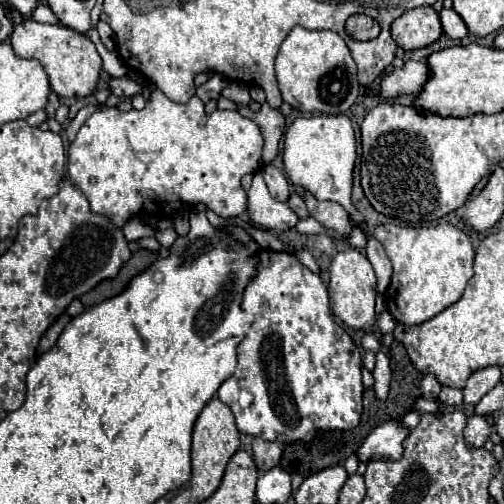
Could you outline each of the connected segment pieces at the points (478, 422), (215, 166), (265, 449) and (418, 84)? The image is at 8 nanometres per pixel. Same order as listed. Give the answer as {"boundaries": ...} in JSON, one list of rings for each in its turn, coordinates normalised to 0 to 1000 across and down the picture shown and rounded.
{"boundaries":[[[[935,823],[927,831],[927,847],[923,847],[923,875],[938,887],[958,887],[958,879],[970,871],[970,859],[974,859],[974,847],[970,839],[950,827],[950,823]]],[[[308,177],[280,220],[260,216],[256,224],[244,224],[232,212],[192,216],[137,288],[133,351],[169,383],[181,419],[212,427],[232,450],[244,450],[252,435],[272,423],[339,431],[359,411],[391,403],[407,403],[423,423],[454,435],[474,431],[490,415],[490,383],[478,375],[478,351],[506,343],[518,331],[518,296],[522,268],[506,240],[470,220],[431,216],[407,224],[403,204],[387,192],[379,192],[375,204],[355,208]]],[[[510,867],[502,875],[502,911],[506,911],[506,923],[518,938],[542,931],[546,923],[554,923],[558,915],[558,903],[562,903],[562,879],[550,879],[550,875],[526,875],[518,867]]],[[[808,121],[796,137],[780,137],[772,149],[764,149],[752,165],[756,196],[772,192],[796,192],[796,188],[823,188],[847,161],[847,129],[831,121]]]]}

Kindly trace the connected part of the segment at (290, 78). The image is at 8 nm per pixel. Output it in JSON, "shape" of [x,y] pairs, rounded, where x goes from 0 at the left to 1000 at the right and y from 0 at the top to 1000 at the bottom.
{"shape":[[[581,54],[558,85],[546,141],[562,200],[605,224],[685,224],[716,185],[708,129],[692,93],[665,62],[609,62],[601,54]]]}

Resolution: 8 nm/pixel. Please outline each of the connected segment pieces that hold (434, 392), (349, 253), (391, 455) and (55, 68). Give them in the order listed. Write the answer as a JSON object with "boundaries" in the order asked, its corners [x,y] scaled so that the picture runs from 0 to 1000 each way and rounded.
{"boundaries":[[[[843,744],[839,756],[835,756],[835,780],[843,792],[867,792],[875,776],[875,760],[867,756],[863,744]]],[[[685,494],[677,502],[665,506],[665,514],[657,518],[657,562],[653,562],[653,593],[657,593],[657,609],[661,621],[696,653],[716,653],[716,657],[732,657],[748,629],[744,629],[744,538],[732,522],[732,514],[724,510],[724,502],[716,502],[712,494]]],[[[768,835],[732,859],[708,891],[708,911],[720,919],[748,911],[792,911],[800,899],[796,879],[808,863],[812,855],[792,835]]],[[[50,38],[42,50],[34,50],[22,65],[22,89],[30,97],[34,113],[46,117],[69,117],[85,129],[101,177],[117,192],[173,192],[185,188],[192,161],[204,141],[204,121],[188,97],[188,89],[161,65],[125,54],[125,50],[89,50],[69,46],[62,38]]]]}

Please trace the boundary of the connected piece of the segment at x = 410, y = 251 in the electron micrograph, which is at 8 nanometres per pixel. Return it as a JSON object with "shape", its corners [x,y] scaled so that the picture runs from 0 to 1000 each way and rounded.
{"shape":[[[891,442],[867,450],[752,446],[740,466],[756,478],[780,522],[780,554],[764,577],[764,605],[784,637],[831,645],[915,593],[927,558],[938,550],[942,510],[938,486],[915,454]]]}

